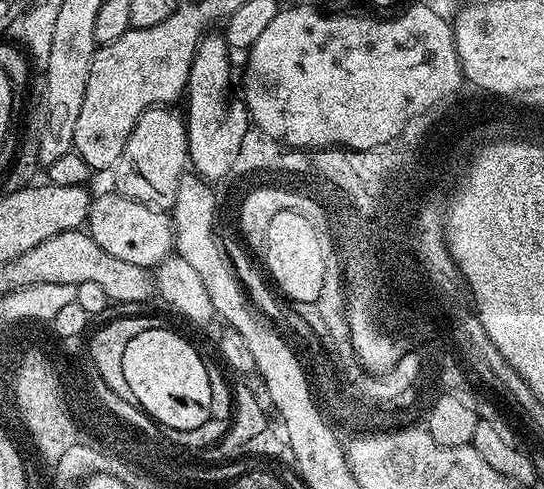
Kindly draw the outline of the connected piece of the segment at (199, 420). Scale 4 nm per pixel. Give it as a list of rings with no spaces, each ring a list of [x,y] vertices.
[[[149,331],[135,343],[135,352],[125,363],[125,375],[133,383],[133,391],[141,395],[141,403],[153,411],[153,420],[175,430],[191,430],[211,418],[211,385],[207,369],[196,346],[184,334],[177,339],[173,335],[161,335],[161,331]]]

